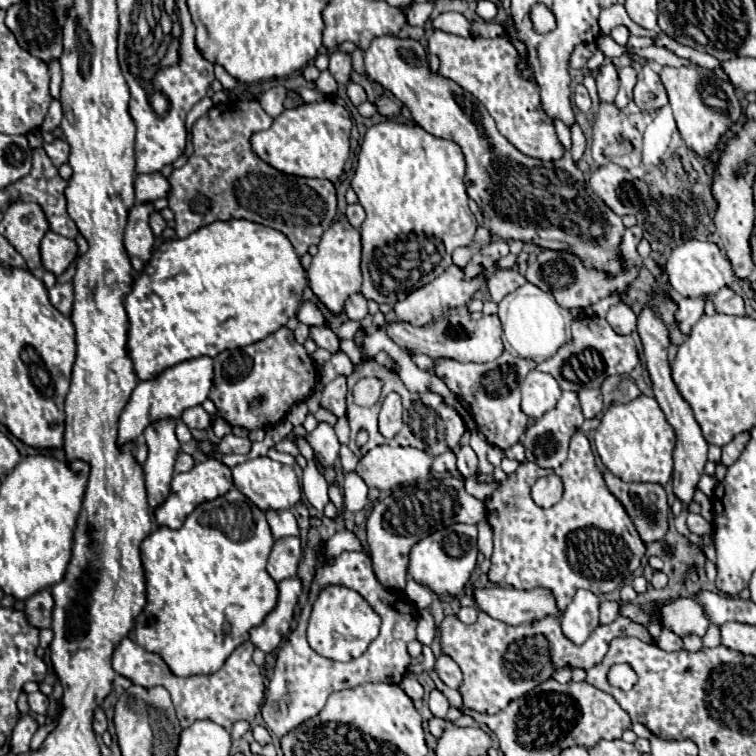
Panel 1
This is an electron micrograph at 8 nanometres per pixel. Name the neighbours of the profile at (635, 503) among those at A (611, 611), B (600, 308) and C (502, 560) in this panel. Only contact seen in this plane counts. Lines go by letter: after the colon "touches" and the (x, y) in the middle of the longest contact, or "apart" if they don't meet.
A: apart
B: apart
C: touches (624, 509)

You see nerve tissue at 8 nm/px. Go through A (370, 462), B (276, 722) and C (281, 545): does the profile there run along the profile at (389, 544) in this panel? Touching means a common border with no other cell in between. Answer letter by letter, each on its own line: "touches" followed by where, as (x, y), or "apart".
A: touches (407, 483)
B: touches (376, 576)
C: apart

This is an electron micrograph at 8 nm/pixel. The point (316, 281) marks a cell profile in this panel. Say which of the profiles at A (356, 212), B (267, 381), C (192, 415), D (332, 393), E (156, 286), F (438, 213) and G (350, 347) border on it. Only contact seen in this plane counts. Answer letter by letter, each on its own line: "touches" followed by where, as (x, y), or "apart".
A: touches (350, 224)
B: apart
C: apart
D: apart
E: touches (306, 278)
F: touches (360, 261)
G: apart

